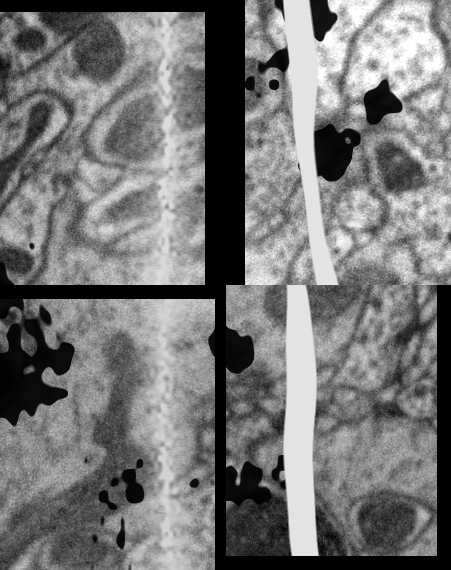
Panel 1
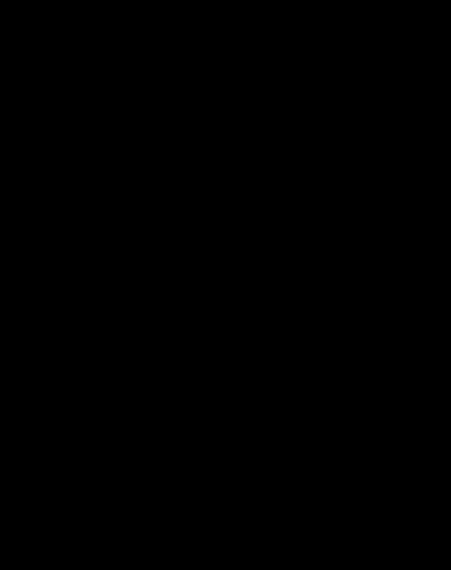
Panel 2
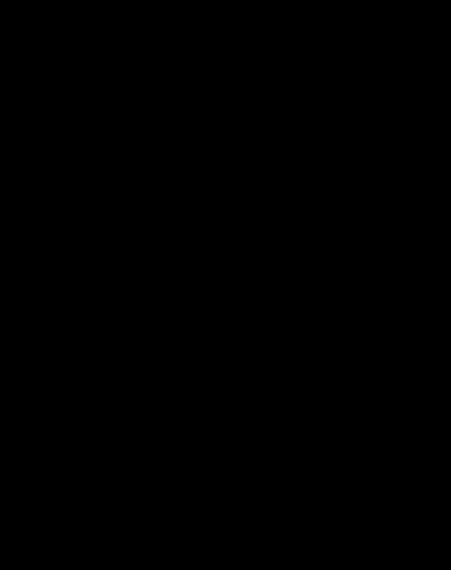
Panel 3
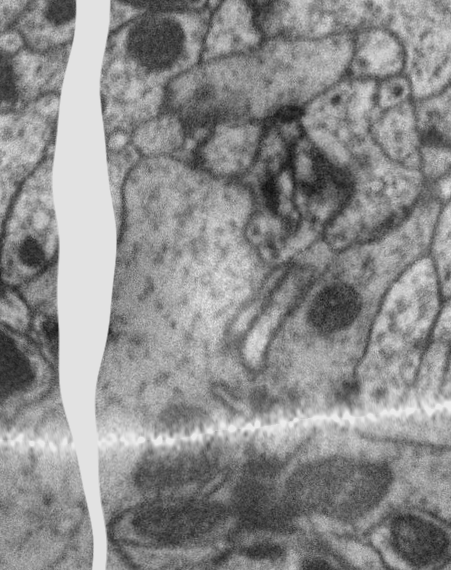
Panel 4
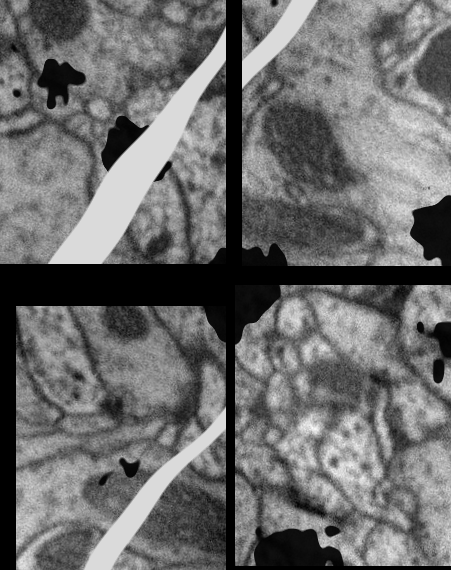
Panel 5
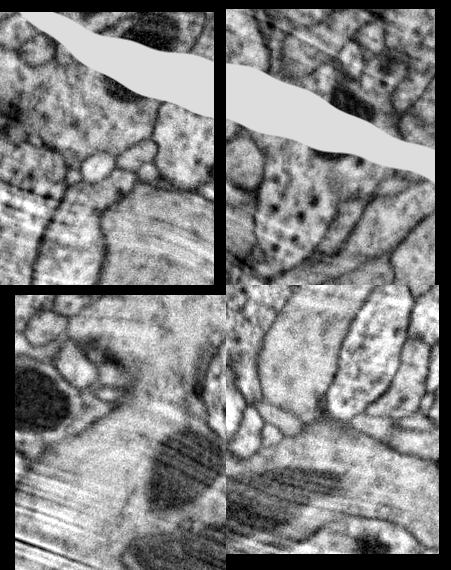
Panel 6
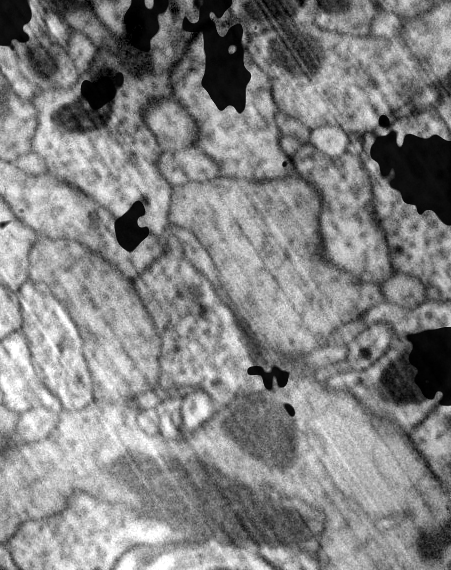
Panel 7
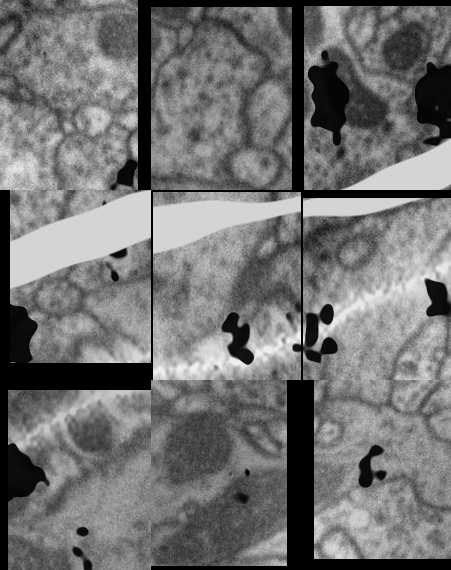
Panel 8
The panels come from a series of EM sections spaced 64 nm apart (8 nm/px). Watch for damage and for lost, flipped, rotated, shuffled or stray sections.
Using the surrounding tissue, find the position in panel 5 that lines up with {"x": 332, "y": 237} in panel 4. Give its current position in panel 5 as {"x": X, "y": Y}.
{"x": 347, "y": 509}

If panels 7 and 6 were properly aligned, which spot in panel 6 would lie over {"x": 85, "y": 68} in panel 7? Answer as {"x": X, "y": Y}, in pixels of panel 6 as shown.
{"x": 354, "y": 64}

